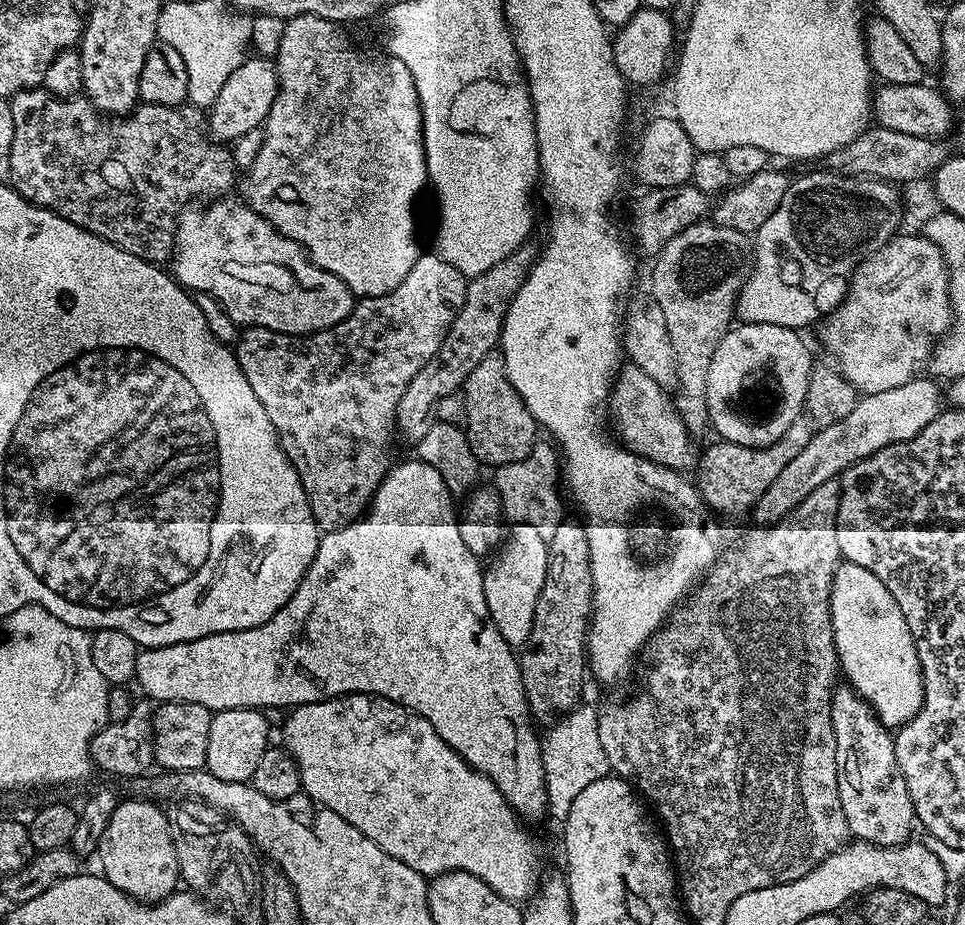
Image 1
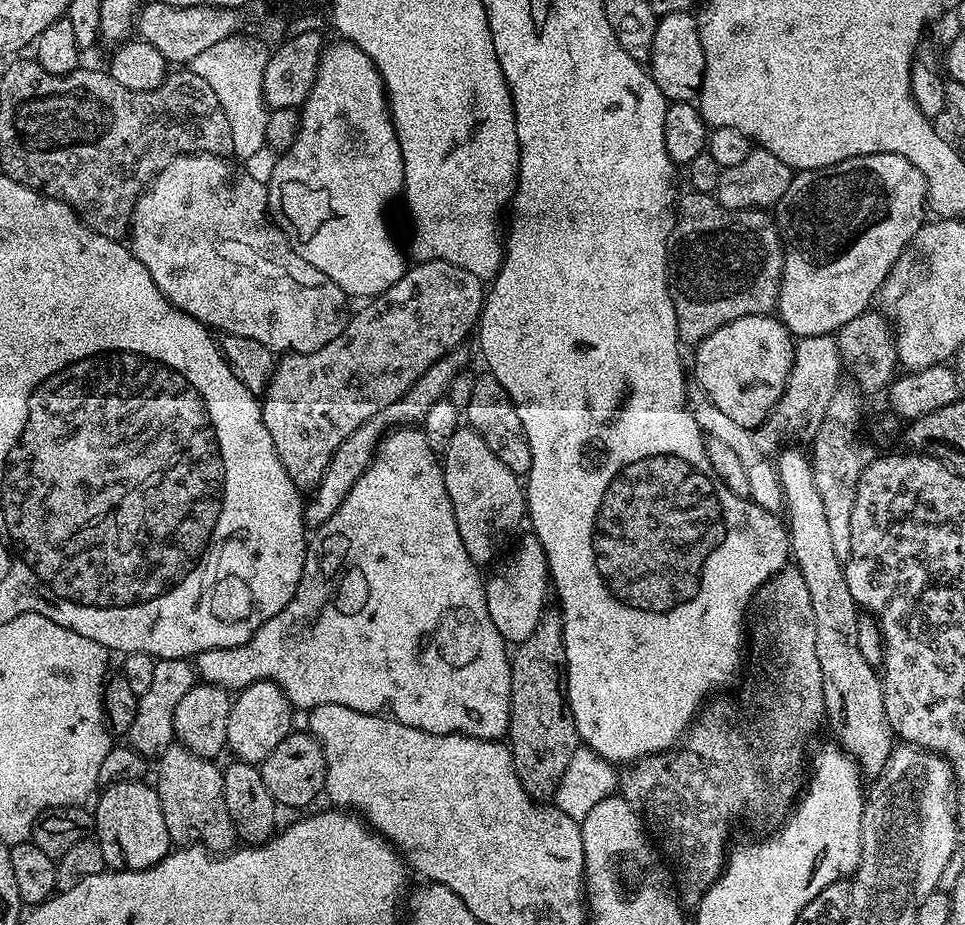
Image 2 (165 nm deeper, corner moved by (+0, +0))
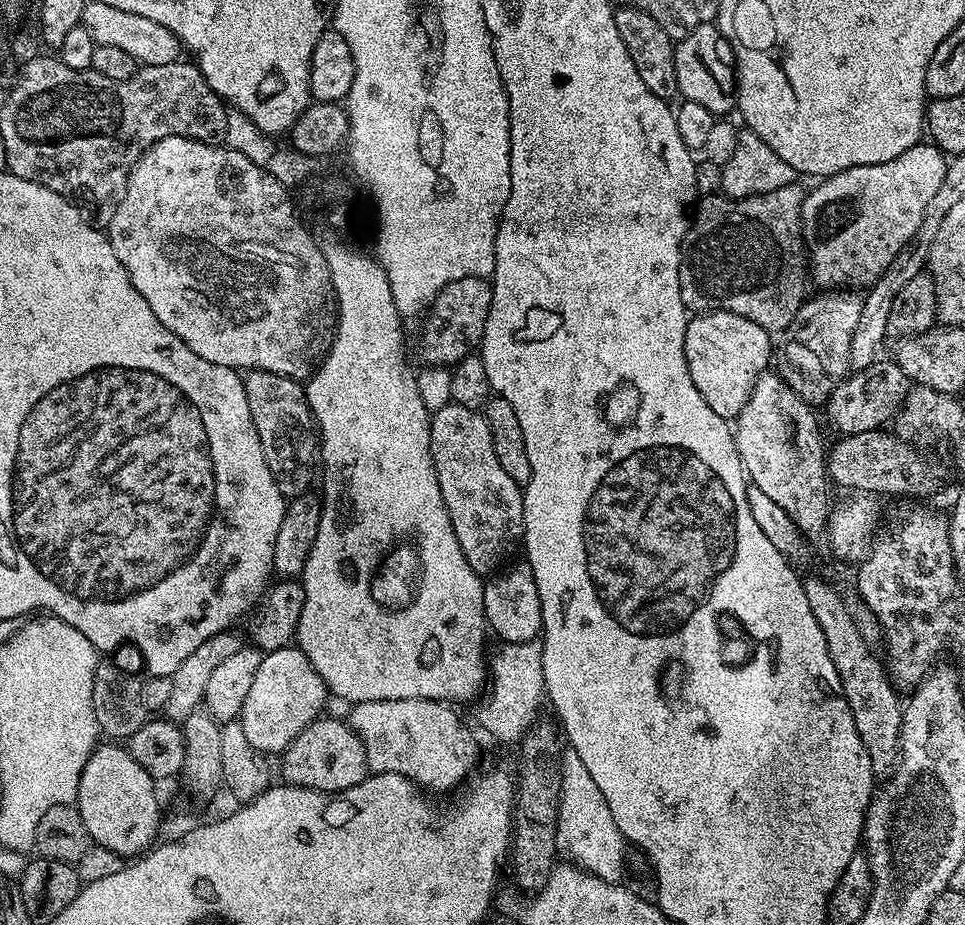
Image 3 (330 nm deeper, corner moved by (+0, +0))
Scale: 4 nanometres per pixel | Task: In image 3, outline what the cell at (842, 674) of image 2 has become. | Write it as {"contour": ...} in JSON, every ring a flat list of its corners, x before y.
{"contour":[[769,370,760,375,746,406,736,417,734,435,750,483,778,502,807,540,816,542,828,534,830,481,826,444,820,441,820,428,812,412,813,405,794,394,783,376]]}

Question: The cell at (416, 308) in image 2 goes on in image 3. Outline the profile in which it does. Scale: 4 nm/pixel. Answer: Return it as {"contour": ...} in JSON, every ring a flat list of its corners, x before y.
{"contour":[[464,276,446,285,427,309,426,319,423,321,424,344,428,347,427,363,432,366,451,366,469,355,470,349,479,349,480,340,484,337,486,318,491,309,492,286,487,279]]}

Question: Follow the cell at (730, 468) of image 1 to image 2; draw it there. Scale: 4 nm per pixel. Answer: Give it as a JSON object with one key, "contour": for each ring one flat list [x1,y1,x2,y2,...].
{"contour":[[805,336,797,339,792,350,792,369,782,398,778,398,767,420,755,429,758,450,772,454,793,442,800,442,796,440,811,441,820,423,826,418,830,398,834,398,836,389,841,387,840,368,842,372,840,351,832,336]]}

